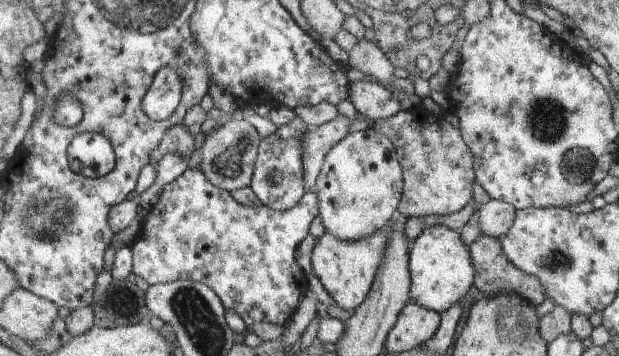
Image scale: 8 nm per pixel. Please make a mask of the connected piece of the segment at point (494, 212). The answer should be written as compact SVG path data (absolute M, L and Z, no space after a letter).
M491 199L487 204L478 207L477 215L480 216L480 228L488 236L499 239L512 229L517 209L508 202Z

